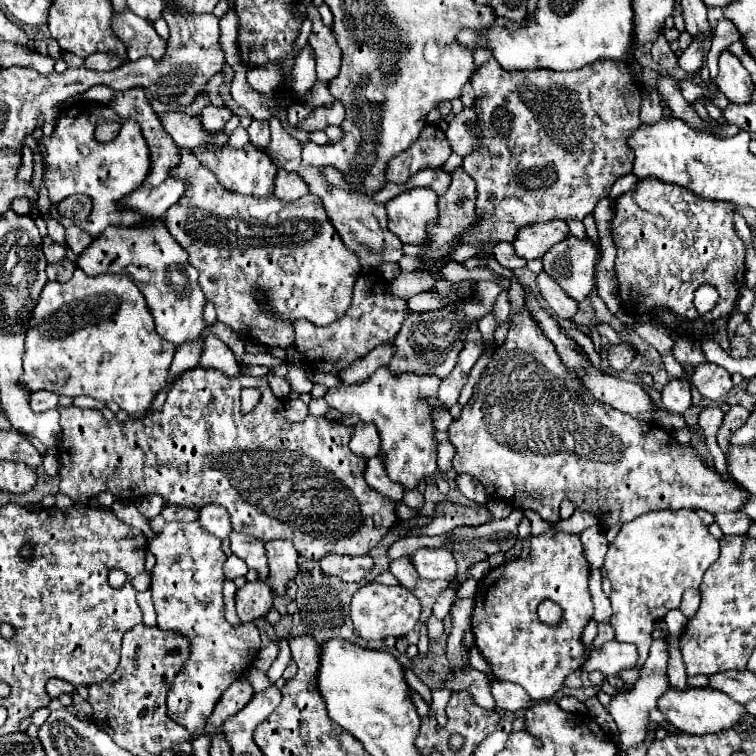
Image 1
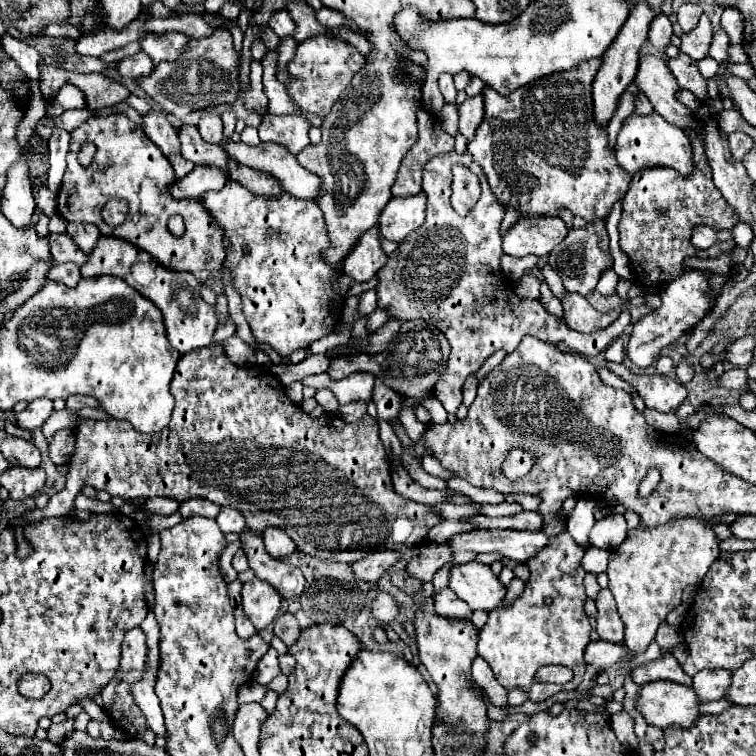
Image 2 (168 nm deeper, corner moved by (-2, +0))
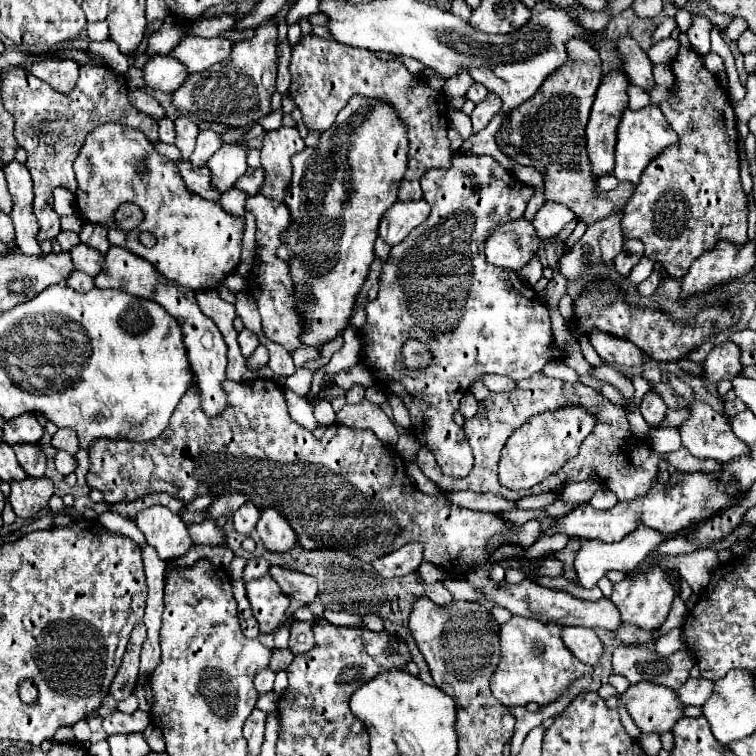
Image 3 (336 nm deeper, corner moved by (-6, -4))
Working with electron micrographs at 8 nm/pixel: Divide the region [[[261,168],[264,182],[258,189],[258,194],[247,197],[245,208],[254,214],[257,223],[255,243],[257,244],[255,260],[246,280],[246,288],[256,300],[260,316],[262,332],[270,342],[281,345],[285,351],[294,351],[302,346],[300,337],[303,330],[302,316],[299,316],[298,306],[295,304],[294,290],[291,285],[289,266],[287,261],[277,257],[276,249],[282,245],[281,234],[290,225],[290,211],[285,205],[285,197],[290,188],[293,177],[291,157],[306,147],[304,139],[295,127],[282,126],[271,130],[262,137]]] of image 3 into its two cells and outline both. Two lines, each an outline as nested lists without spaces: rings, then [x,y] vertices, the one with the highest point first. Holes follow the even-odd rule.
[[[288,126],[268,131],[262,141],[260,158],[265,178],[258,194],[283,203],[293,177],[291,157],[306,147],[305,141],[297,128]]]
[[[261,194],[247,197],[245,208],[254,214],[257,223],[255,243],[257,244],[255,260],[246,280],[246,288],[256,300],[260,316],[262,332],[270,342],[281,345],[285,351],[294,351],[302,346],[300,337],[303,330],[302,316],[299,316],[298,306],[295,304],[294,290],[291,285],[289,266],[287,261],[277,257],[276,249],[282,245],[281,234],[290,225],[290,211],[283,203],[267,200]]]

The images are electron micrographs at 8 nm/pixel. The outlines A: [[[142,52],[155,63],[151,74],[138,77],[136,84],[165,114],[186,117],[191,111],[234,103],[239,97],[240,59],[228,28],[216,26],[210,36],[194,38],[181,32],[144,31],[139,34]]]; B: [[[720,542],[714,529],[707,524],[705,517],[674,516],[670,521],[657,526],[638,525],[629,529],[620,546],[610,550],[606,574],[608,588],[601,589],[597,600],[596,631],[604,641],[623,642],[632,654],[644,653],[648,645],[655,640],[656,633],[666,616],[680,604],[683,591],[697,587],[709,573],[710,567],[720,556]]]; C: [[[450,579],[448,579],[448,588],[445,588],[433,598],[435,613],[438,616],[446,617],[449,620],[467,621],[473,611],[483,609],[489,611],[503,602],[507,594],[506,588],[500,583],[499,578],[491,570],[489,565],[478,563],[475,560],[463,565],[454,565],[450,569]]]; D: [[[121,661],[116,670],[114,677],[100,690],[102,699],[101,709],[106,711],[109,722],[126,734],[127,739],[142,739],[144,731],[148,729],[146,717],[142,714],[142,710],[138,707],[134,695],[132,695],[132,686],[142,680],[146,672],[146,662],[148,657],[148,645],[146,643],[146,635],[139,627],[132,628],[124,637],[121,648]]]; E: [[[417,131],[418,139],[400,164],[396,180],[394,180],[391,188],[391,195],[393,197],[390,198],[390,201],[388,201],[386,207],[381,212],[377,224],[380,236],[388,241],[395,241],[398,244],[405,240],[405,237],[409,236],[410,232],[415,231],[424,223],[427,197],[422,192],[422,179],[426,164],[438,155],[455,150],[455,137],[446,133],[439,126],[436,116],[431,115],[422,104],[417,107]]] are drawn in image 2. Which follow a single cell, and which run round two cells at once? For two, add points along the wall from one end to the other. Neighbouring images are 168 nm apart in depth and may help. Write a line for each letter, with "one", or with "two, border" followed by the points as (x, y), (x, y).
A: two, border (190, 37), (176, 58), (173, 60), (160, 60), (155, 64)
B: two, border (608, 587), (624, 628), (623, 641)
C: two, border (448, 588), (461, 598), (472, 611)
D: one
E: two, border (421, 192), (407, 196), (393, 197)

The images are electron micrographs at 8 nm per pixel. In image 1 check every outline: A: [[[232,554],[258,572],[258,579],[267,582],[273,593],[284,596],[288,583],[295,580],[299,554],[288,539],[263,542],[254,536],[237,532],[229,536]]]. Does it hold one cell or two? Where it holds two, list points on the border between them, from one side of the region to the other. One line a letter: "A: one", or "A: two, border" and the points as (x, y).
A: two, border (264, 542), (263, 549), (268, 565), (267, 581)

